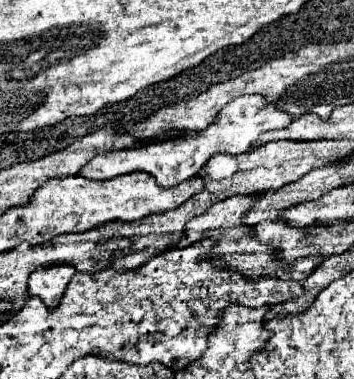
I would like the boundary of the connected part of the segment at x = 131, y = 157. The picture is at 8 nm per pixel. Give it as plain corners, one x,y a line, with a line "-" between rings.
241,95
233,101
229,101
221,109
221,115
217,115
217,119
213,123
209,123
209,127
203,131
177,135
177,137
161,141
161,143
151,143
149,147
109,151
109,153
97,155
81,169
81,175
89,177
89,179
113,179
117,175
145,171
155,177
157,185
175,187
175,185
195,177
195,173
201,167
205,167
205,163
209,161
211,155
215,155
215,153
229,153
229,155
245,153
251,149
251,143
261,133
271,131
271,129
283,129
291,121
293,121
291,115
277,111
277,107
269,107
269,103
265,103
265,99
261,99
257,95

